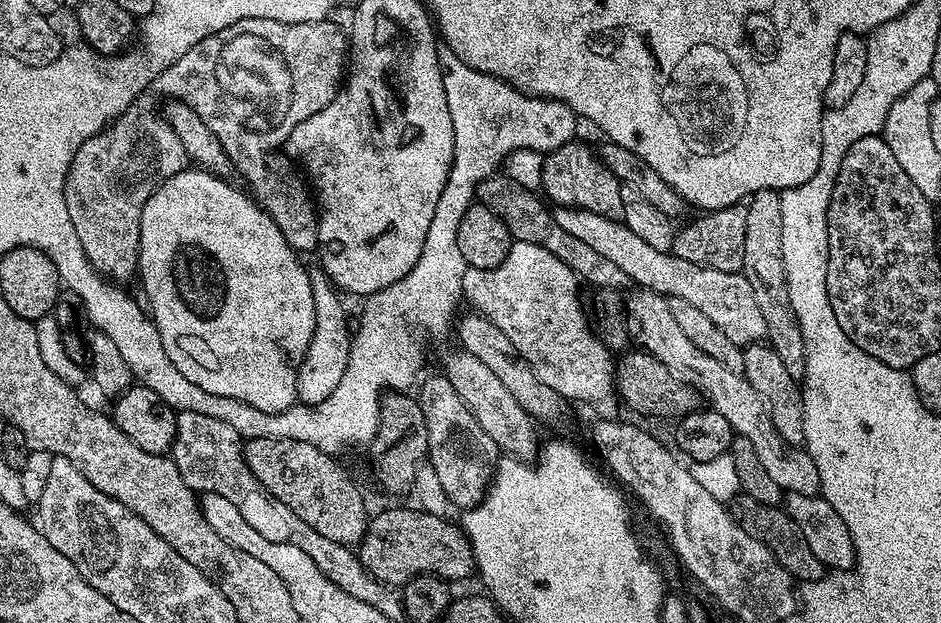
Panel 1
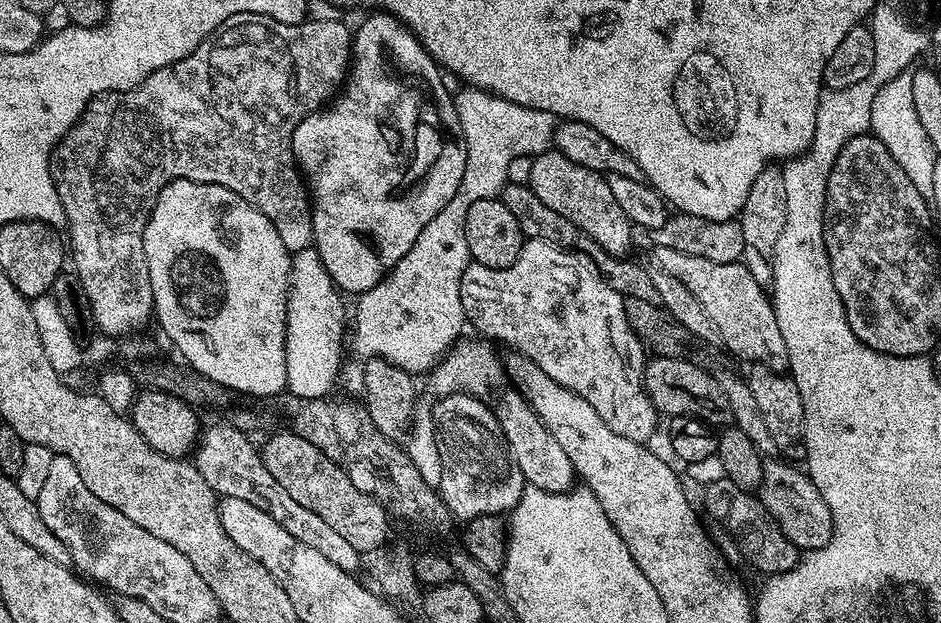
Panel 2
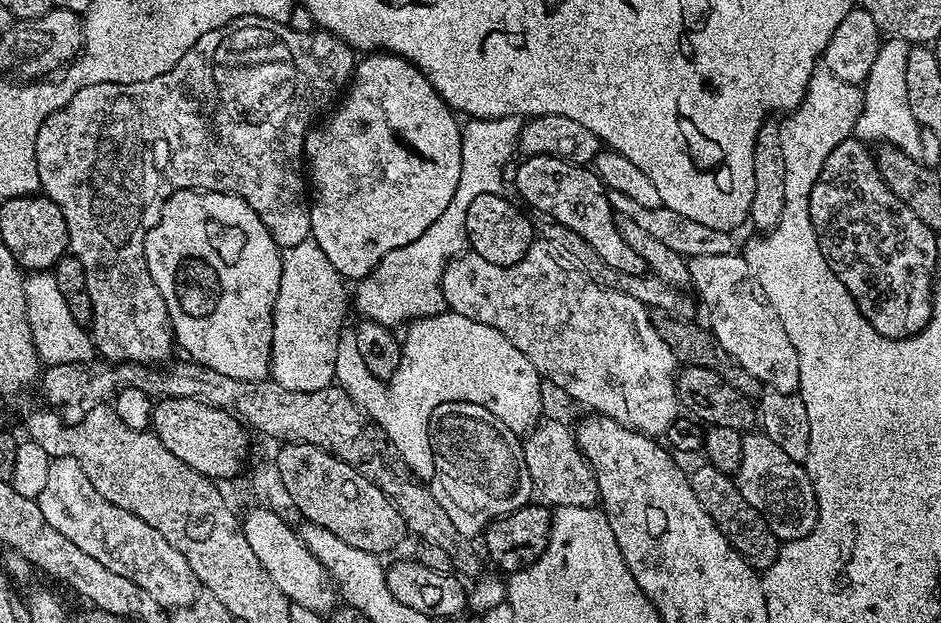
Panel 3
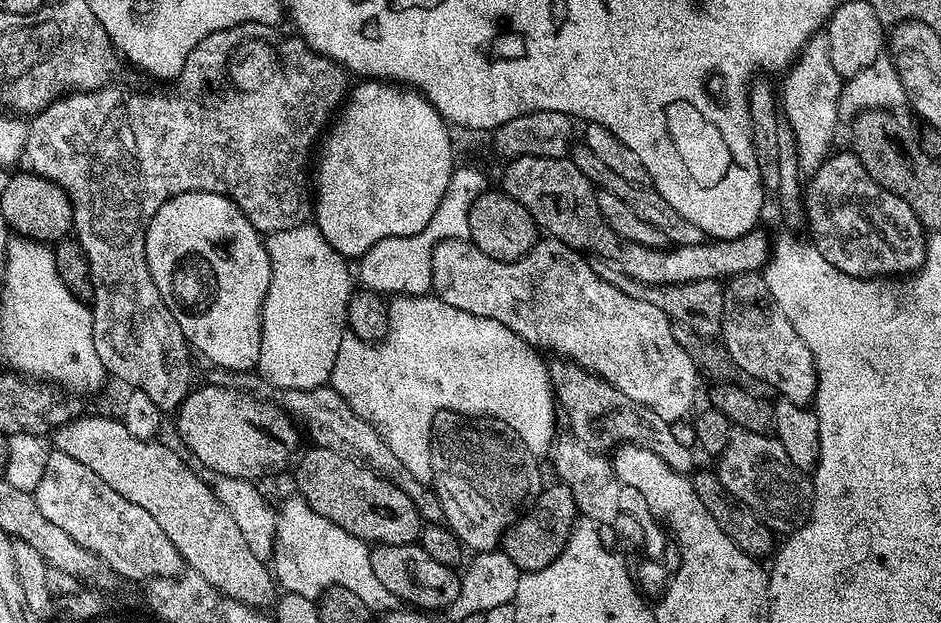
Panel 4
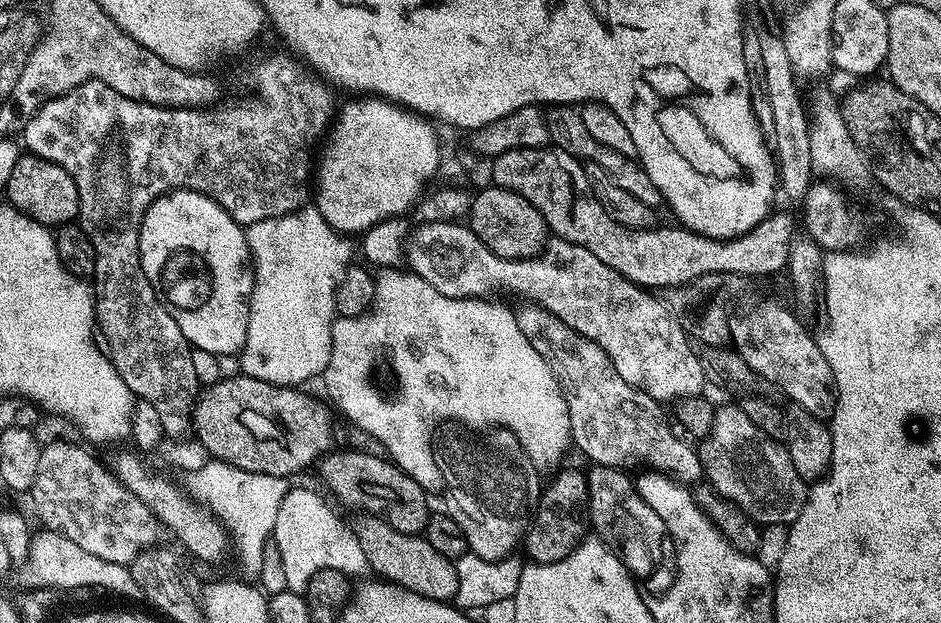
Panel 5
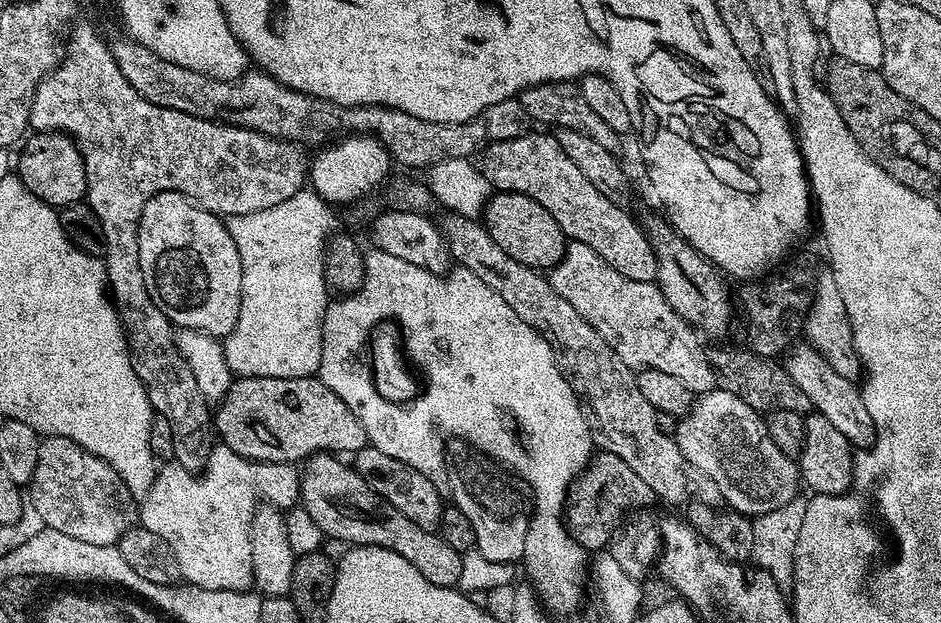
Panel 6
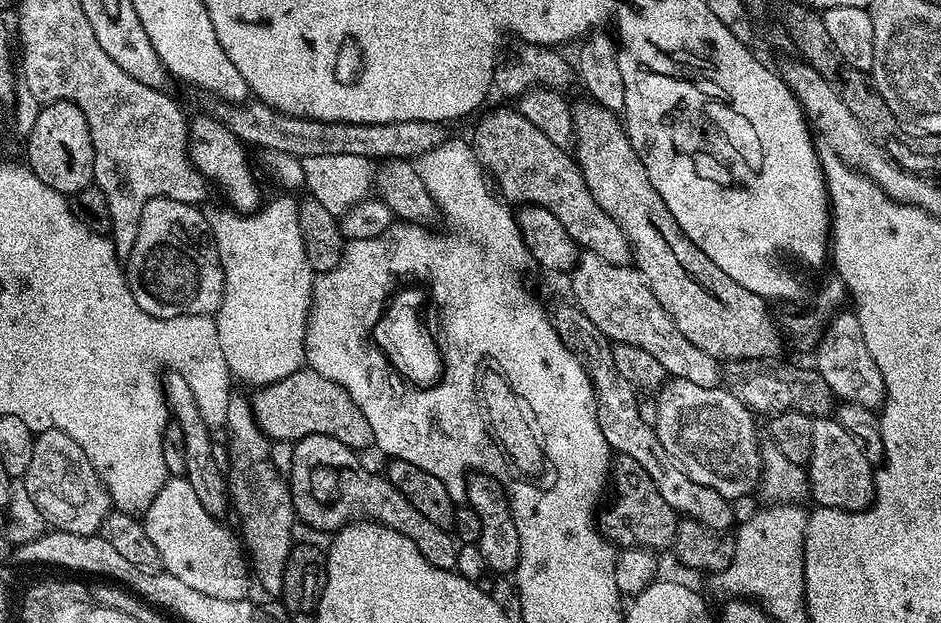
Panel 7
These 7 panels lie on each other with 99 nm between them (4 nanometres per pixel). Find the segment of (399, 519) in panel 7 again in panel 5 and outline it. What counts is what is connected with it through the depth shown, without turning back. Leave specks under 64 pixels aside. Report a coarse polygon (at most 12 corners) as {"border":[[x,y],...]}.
{"border":[[371,514],[356,532],[377,577],[455,601],[458,570]]}

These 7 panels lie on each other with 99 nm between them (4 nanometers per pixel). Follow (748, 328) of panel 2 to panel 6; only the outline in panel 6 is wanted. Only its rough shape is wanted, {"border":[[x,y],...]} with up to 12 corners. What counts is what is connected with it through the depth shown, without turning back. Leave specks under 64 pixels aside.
{"border":[[809,343],[785,370],[813,409],[860,450],[876,440],[857,381]]}

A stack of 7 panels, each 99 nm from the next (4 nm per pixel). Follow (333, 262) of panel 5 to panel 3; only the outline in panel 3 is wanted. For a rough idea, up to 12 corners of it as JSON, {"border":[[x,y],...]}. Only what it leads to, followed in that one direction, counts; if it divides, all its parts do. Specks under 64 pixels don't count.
{"border":[[314,239],[283,249],[271,379],[329,387],[350,292]]}

